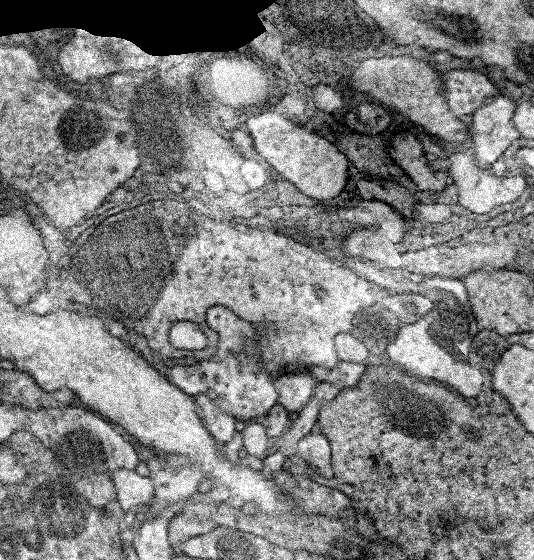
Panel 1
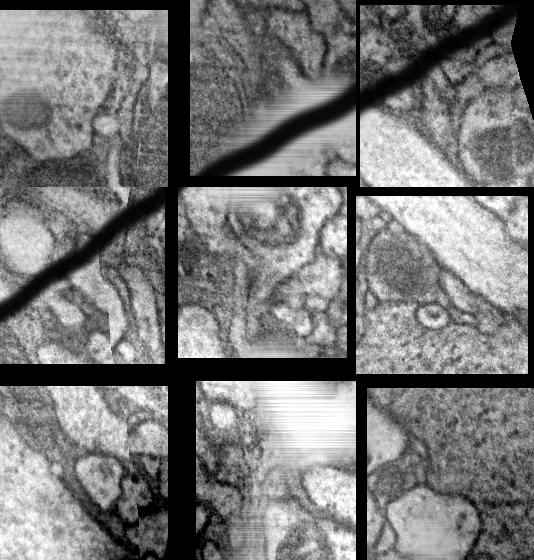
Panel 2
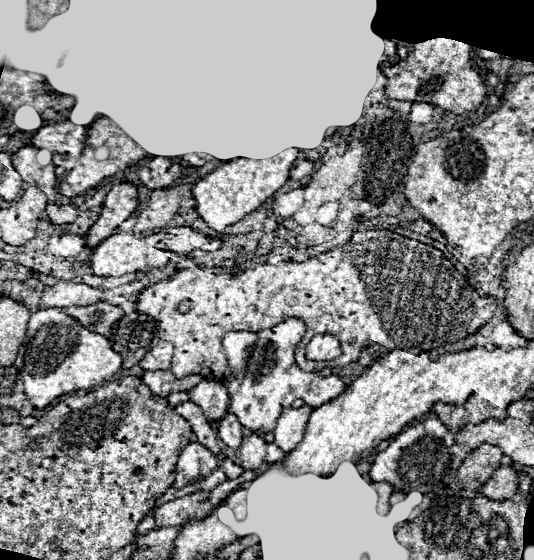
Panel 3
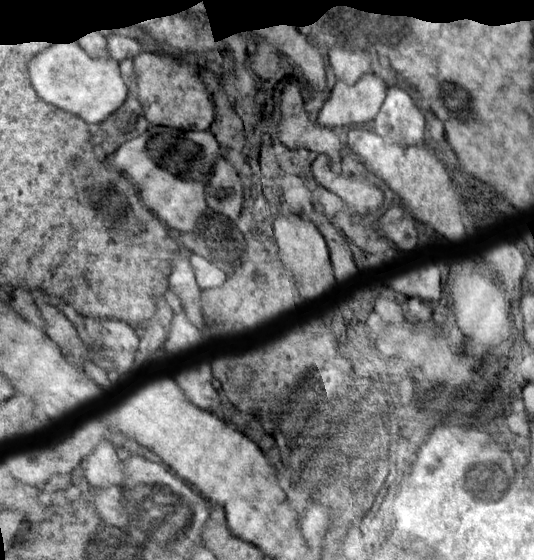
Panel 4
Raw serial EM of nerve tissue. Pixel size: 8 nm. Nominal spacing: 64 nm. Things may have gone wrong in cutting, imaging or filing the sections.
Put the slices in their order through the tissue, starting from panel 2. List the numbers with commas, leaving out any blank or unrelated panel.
2, 4, 3, 1

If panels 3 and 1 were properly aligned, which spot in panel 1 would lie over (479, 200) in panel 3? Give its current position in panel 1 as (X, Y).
(63, 169)

